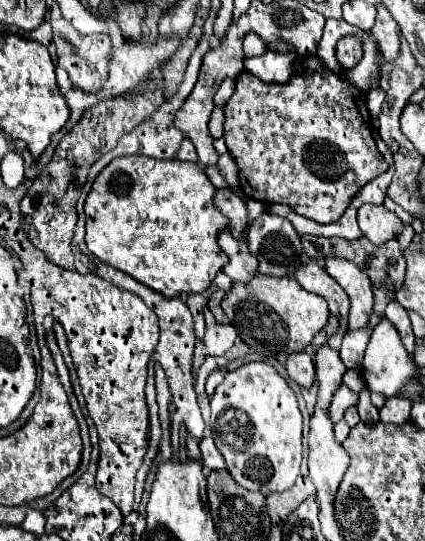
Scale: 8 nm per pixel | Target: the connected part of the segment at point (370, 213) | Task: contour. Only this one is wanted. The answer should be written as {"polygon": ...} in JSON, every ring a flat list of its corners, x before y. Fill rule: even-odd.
{"polygon":[[361,205,357,211,357,223,361,233,373,245,383,245,385,241,401,235,403,231,403,221,383,205]]}

